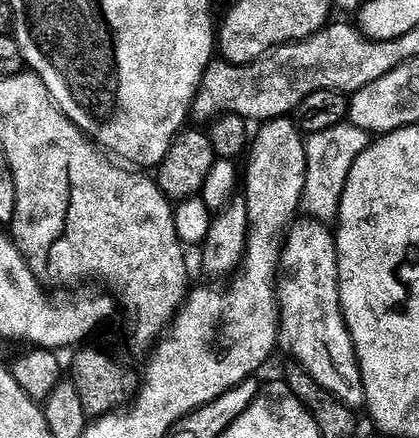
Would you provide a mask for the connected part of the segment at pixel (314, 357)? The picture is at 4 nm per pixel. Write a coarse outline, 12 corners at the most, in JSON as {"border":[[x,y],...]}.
{"border":[[328,223],[291,225],[278,349],[354,410],[367,405]]}

